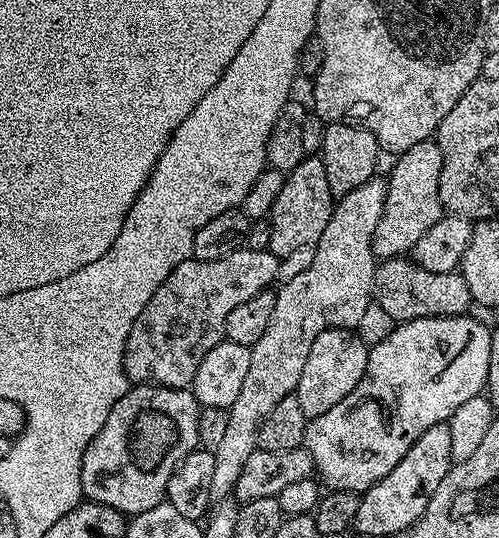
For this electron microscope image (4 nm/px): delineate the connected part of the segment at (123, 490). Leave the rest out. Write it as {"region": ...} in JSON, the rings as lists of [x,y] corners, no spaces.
{"region":[[[154,385],[132,386],[125,393],[125,397],[121,397],[121,401],[113,405],[109,417],[105,417],[105,425],[101,425],[101,433],[97,433],[95,440],[85,449],[85,457],[81,461],[81,485],[84,496],[90,502],[104,503],[122,511],[127,517],[145,513],[145,509],[153,509],[153,505],[164,502],[167,498],[169,477],[173,477],[182,459],[199,447],[199,409],[199,403],[189,389]]]}

